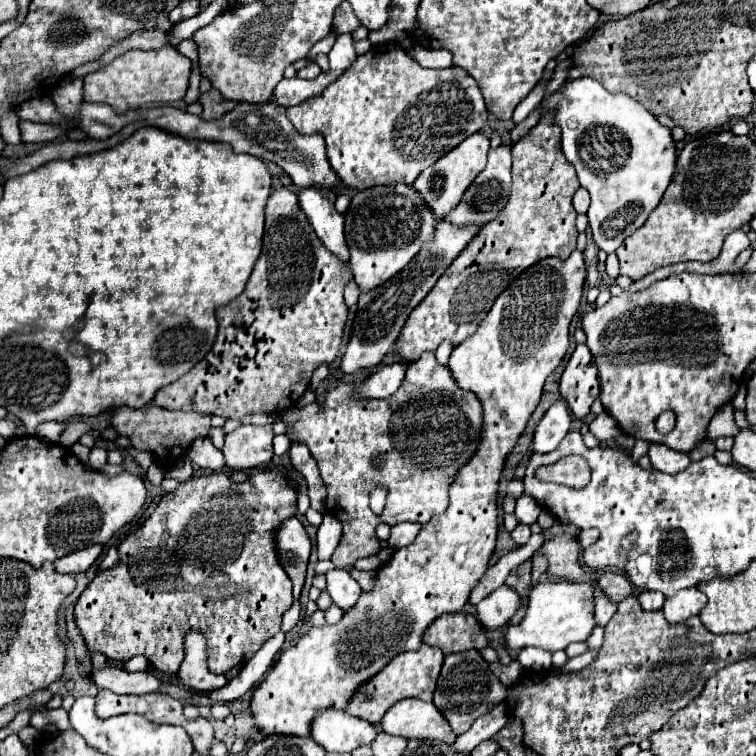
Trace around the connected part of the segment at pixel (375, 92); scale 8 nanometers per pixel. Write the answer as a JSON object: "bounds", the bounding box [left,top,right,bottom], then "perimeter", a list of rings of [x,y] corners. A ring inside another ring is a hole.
{"bounds":[287,45,487,191],"perimeter":[[[393,45],[369,49],[335,83],[325,87],[321,95],[287,109],[287,117],[299,133],[321,133],[325,137],[331,167],[347,187],[357,191],[375,185],[411,185],[431,163],[455,149],[469,135],[479,133],[487,125],[487,115],[483,95],[465,69],[423,69],[411,55]]]}

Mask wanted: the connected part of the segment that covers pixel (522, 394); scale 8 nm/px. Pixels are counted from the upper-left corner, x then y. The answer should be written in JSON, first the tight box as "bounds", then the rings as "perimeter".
{"bounds":[251,251,587,737],"perimeter":[[[573,251],[573,255],[565,261],[557,257],[543,259],[523,271],[505,293],[501,293],[481,321],[477,333],[469,337],[465,343],[453,349],[449,359],[449,371],[455,383],[477,395],[483,405],[483,431],[481,443],[475,455],[459,469],[455,481],[449,489],[449,507],[445,513],[433,517],[429,523],[421,525],[419,535],[407,547],[395,549],[387,565],[379,567],[375,589],[363,593],[359,603],[345,611],[339,623],[313,627],[305,633],[293,647],[285,649],[279,655],[279,661],[271,667],[267,677],[259,683],[251,697],[251,713],[255,727],[267,735],[297,735],[309,737],[311,723],[323,709],[347,709],[347,703],[355,695],[355,691],[367,683],[373,675],[377,675],[395,655],[403,651],[417,651],[423,641],[425,629],[443,613],[463,611],[473,587],[485,575],[489,567],[489,559],[495,551],[495,539],[499,529],[499,511],[497,511],[497,495],[499,495],[499,479],[505,467],[507,455],[513,451],[517,439],[523,435],[525,425],[539,405],[541,391],[545,379],[559,367],[567,349],[569,349],[569,323],[579,309],[583,283],[587,271],[583,263],[583,253]]]}

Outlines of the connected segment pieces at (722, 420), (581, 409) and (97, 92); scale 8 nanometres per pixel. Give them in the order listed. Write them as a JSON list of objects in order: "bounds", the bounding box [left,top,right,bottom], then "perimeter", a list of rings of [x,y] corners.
[{"bounds":[707,405,739,441],"perimeter":[[[725,405],[715,413],[707,427],[707,441],[715,441],[717,437],[735,437],[739,433],[735,421],[733,421],[733,405]]]},{"bounds":[561,345,601,419],"perimeter":[[[577,345],[563,375],[561,375],[561,397],[567,401],[575,417],[583,419],[591,411],[591,403],[601,393],[601,381],[597,365],[587,345]]]},{"bounds":[85,45,191,113],"perimeter":[[[165,45],[157,51],[127,51],[109,65],[85,77],[85,101],[111,105],[117,113],[149,105],[167,105],[185,97],[189,75],[191,61],[183,57],[173,45]]]}]

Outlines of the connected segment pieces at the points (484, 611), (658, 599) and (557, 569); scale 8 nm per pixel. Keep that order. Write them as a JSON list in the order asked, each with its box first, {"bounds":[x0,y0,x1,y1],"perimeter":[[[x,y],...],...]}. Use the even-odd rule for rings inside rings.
[{"bounds":[477,585,521,629],"perimeter":[[[503,585],[477,605],[479,621],[485,629],[499,629],[509,623],[509,619],[519,611],[521,603],[521,595],[515,589]]]},{"bounds":[639,591,665,611],"perimeter":[[[643,591],[639,595],[639,603],[641,603],[643,611],[661,611],[661,607],[665,603],[665,597],[657,591]]]},{"bounds":[543,535,589,581],"perimeter":[[[565,535],[561,539],[553,537],[543,543],[543,551],[549,559],[549,573],[567,581],[589,581],[589,575],[579,565],[579,541],[575,535]]]}]

